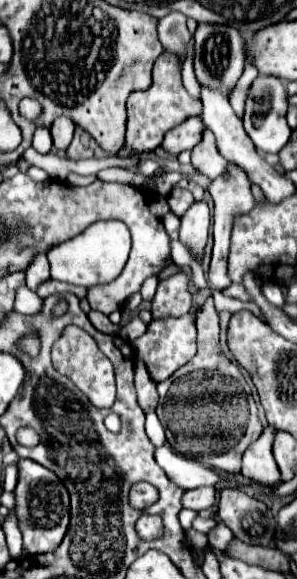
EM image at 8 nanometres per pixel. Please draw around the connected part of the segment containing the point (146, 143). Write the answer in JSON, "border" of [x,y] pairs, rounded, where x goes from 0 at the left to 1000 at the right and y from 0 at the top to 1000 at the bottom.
{"border":[[[552,88],[525,102],[525,119],[512,133],[512,147],[492,157],[451,157],[424,174],[431,192],[431,233],[424,250],[411,257],[411,275],[431,275],[458,264],[505,264],[545,250],[552,233],[593,216],[620,212],[633,202],[667,199],[680,192],[673,171],[646,168],[606,133],[606,98],[593,92]]]}

